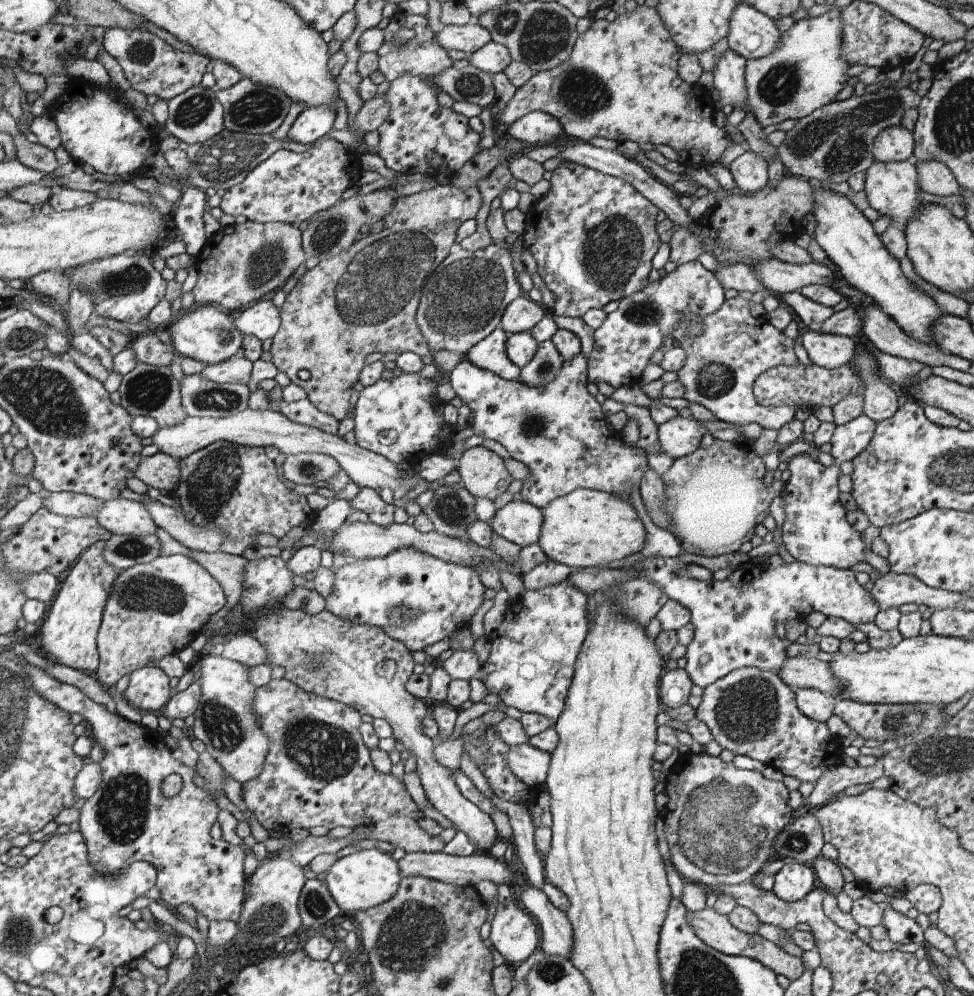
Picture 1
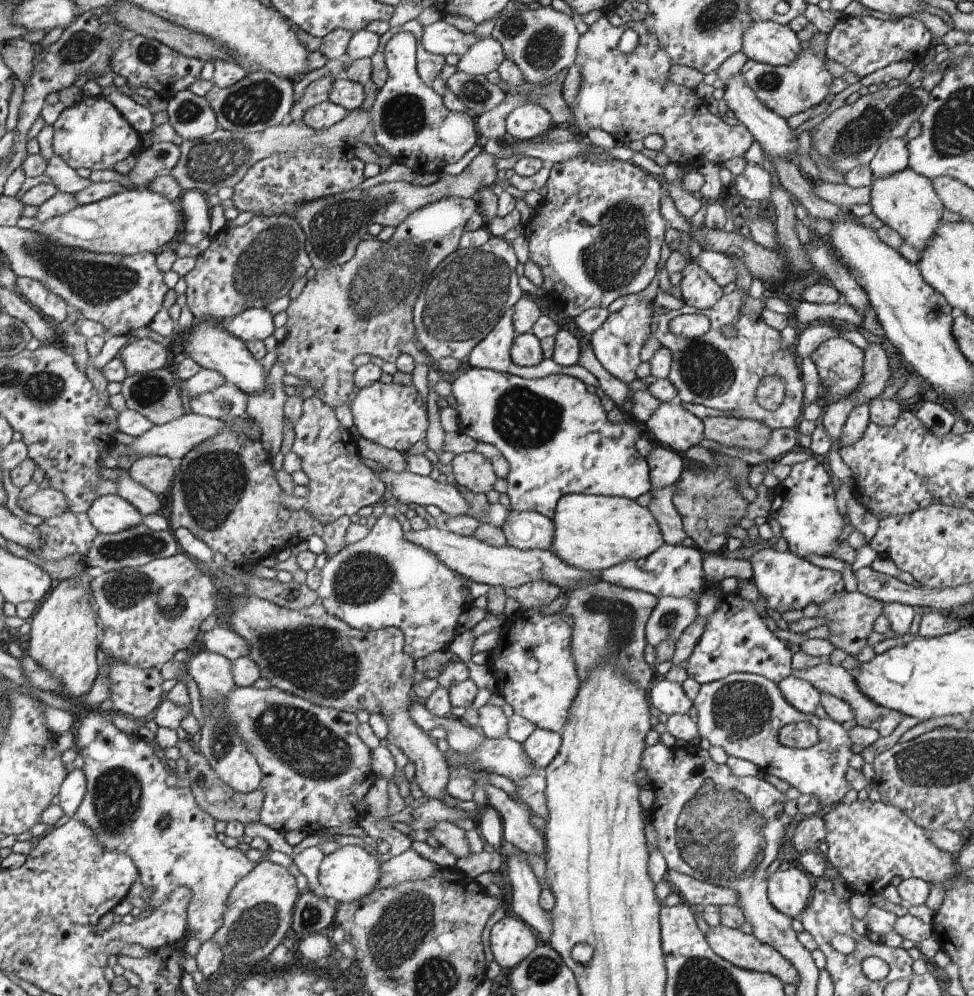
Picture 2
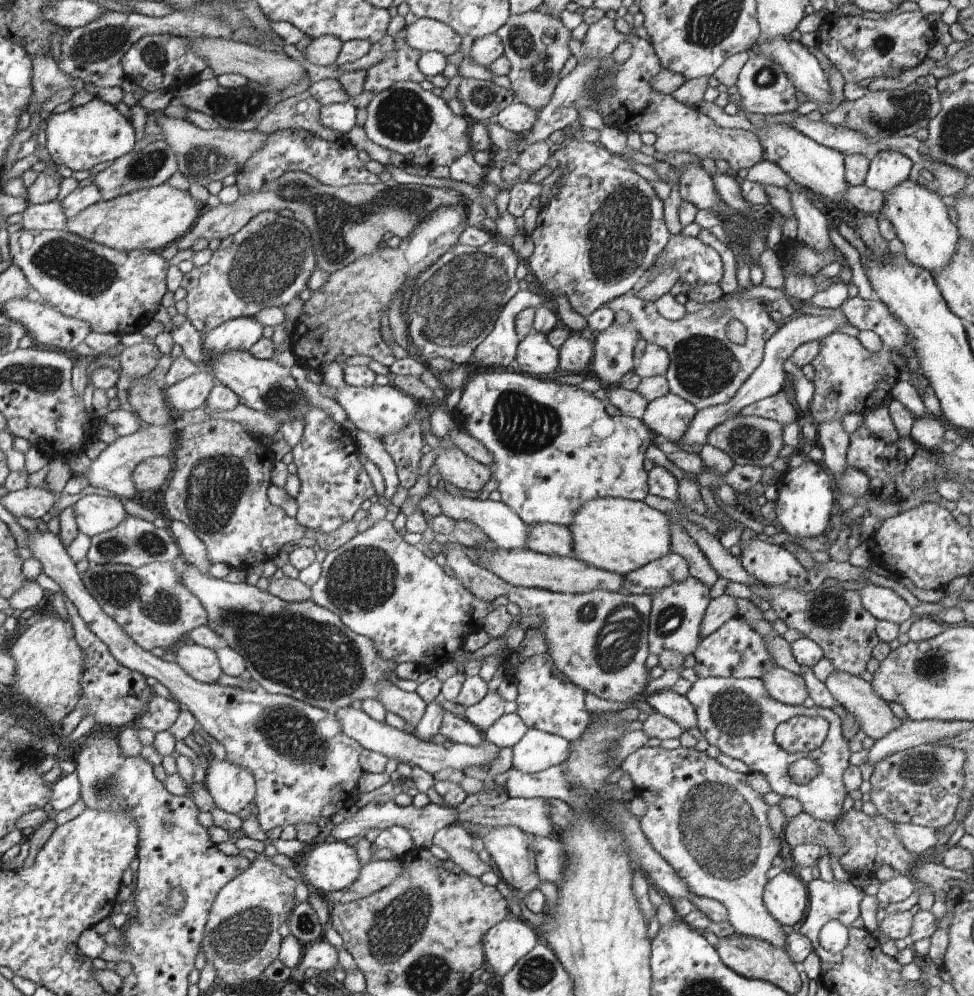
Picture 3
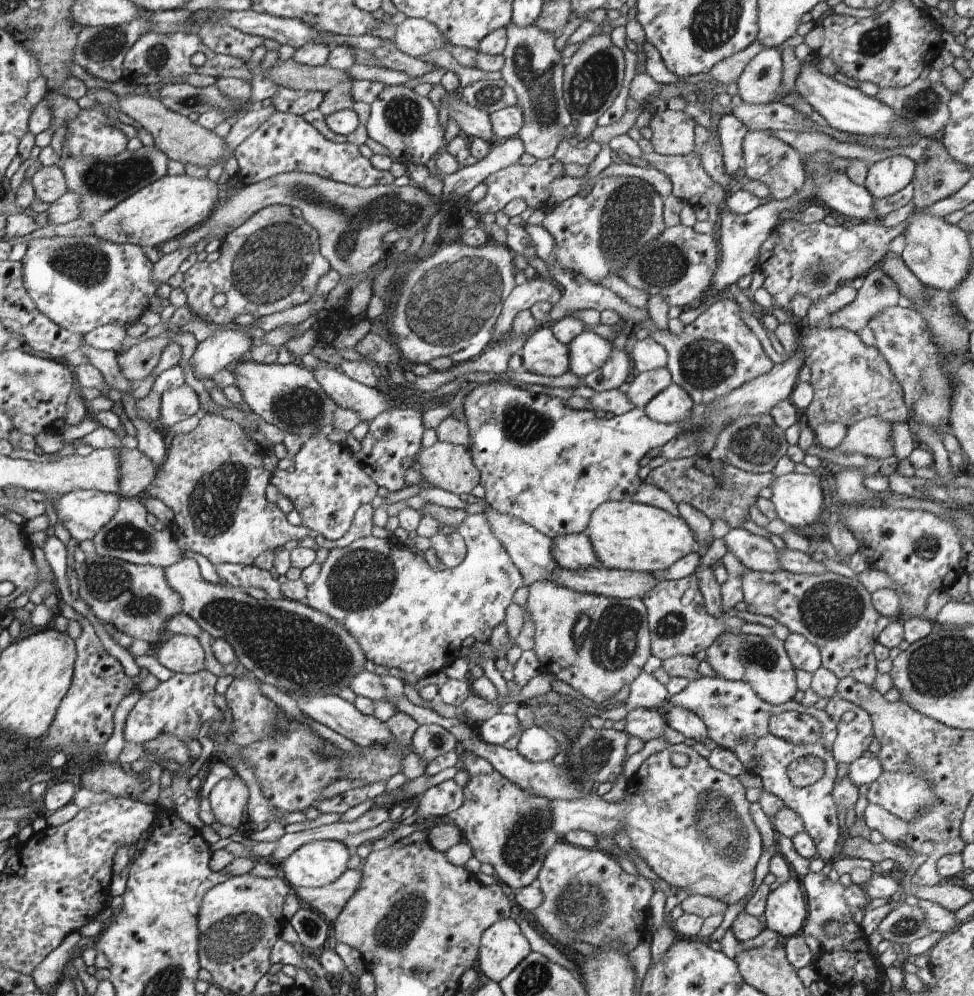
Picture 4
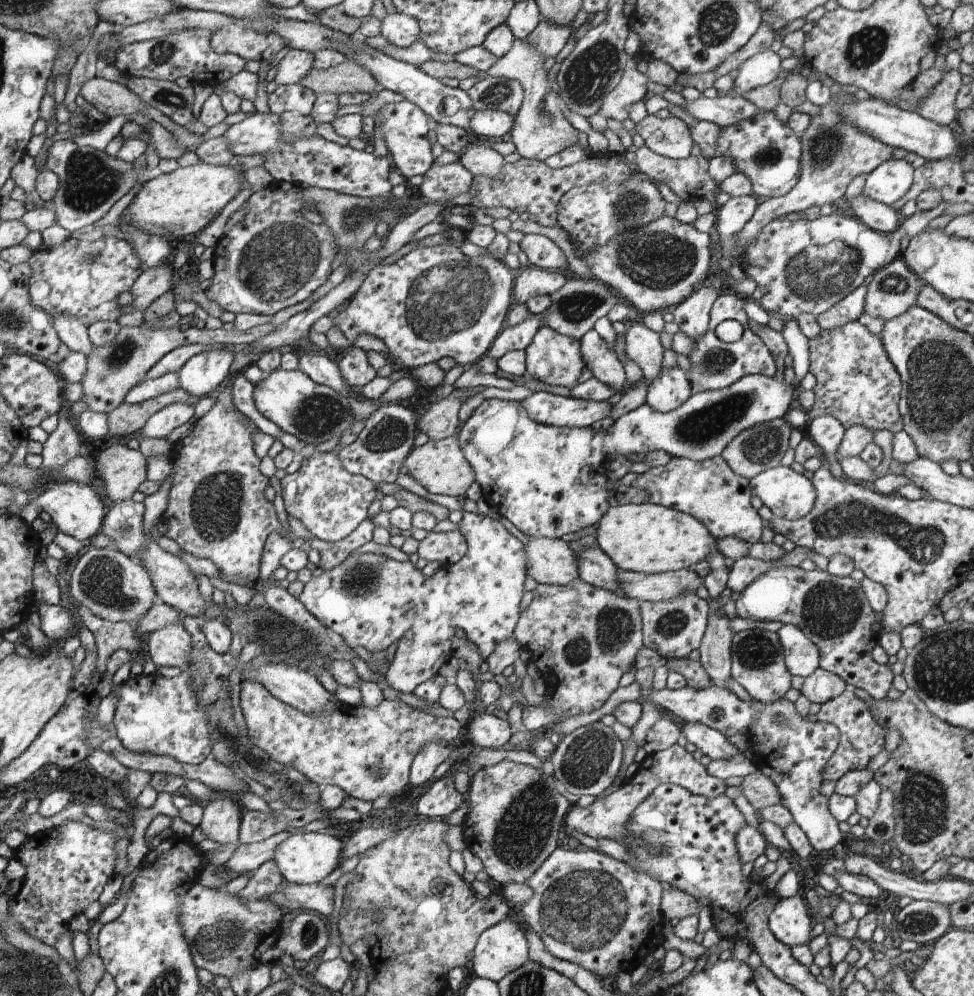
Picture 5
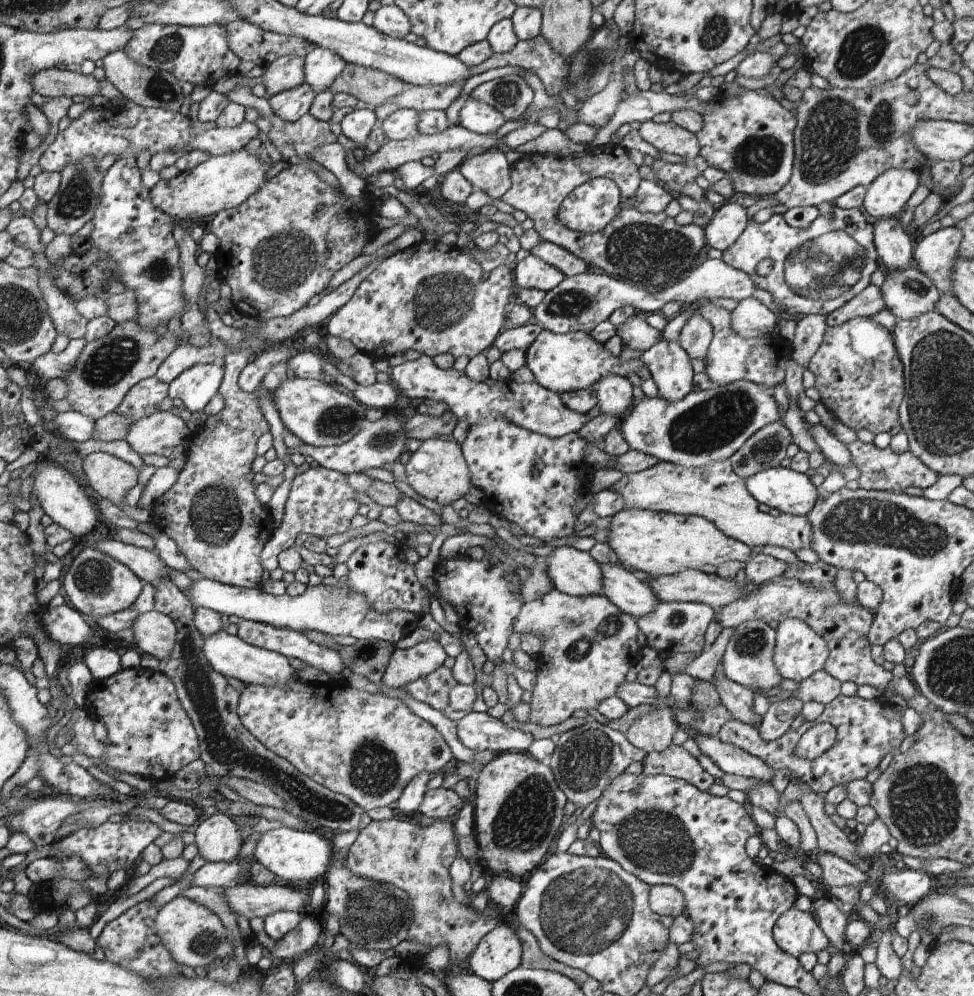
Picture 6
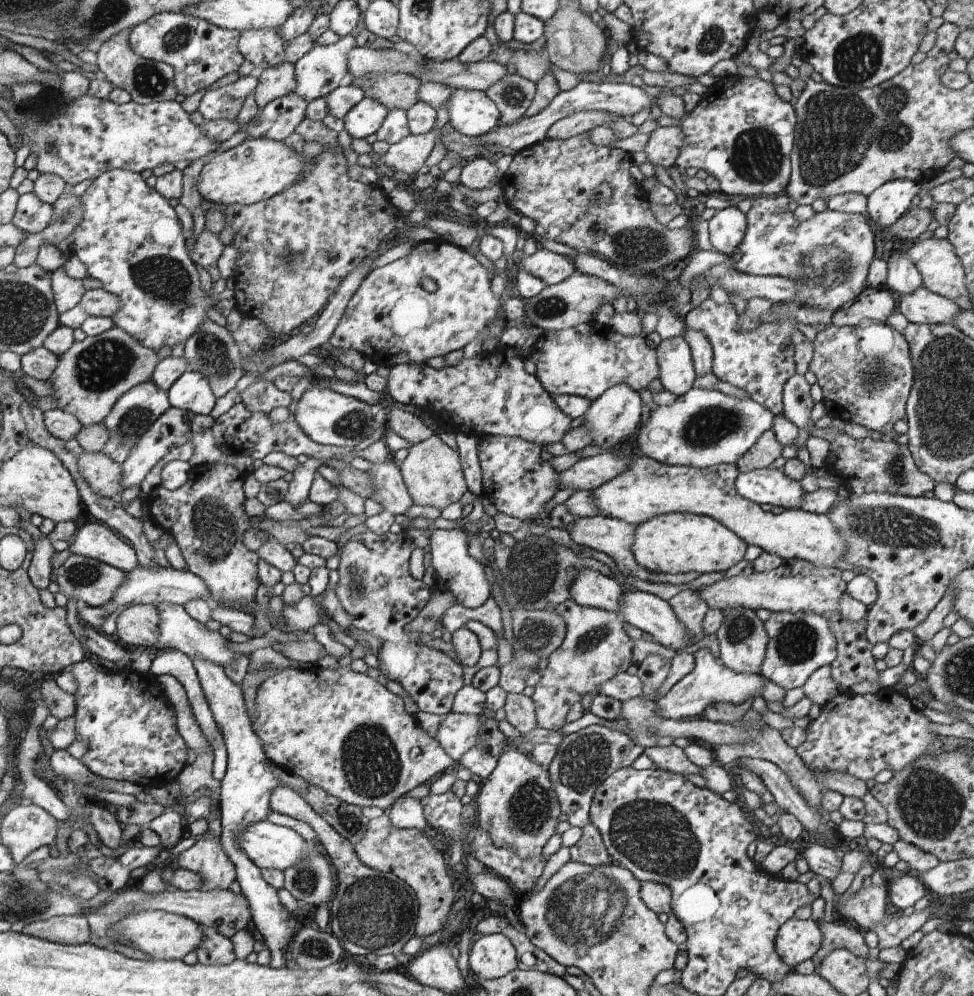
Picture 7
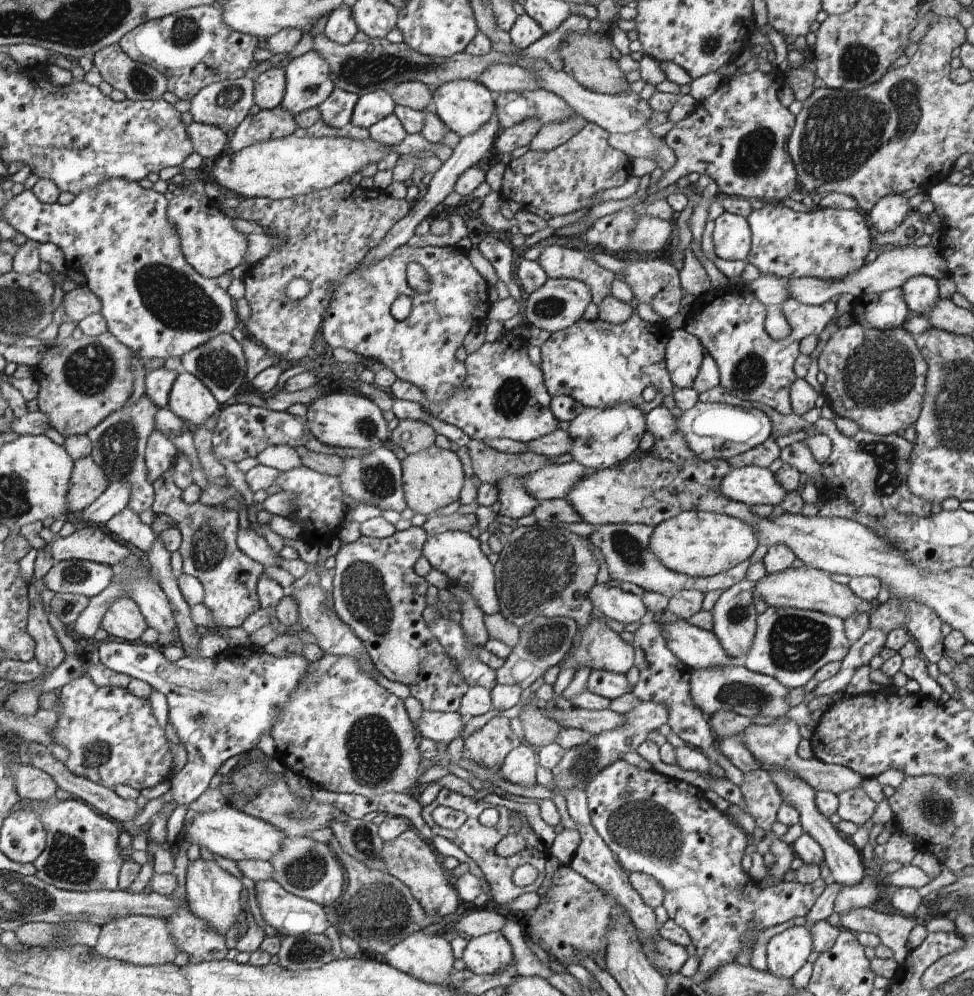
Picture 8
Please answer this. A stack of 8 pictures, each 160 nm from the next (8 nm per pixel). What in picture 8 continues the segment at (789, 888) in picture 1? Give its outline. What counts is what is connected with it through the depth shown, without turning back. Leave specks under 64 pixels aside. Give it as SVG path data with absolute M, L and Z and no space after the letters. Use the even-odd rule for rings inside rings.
M806 926L784 930L766 944L769 971L777 977L793 977L807 963L812 951L812 935Z

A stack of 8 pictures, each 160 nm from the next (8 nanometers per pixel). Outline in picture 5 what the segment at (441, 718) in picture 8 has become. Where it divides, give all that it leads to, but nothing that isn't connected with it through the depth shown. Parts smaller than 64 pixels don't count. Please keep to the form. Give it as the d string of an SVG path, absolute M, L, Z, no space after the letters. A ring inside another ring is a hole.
M488 712L485 714L473 713L472 718L465 724L464 733L467 733L469 736L469 741L482 748L505 748L507 747L508 740L512 736L510 730L510 724L507 720L498 718Z

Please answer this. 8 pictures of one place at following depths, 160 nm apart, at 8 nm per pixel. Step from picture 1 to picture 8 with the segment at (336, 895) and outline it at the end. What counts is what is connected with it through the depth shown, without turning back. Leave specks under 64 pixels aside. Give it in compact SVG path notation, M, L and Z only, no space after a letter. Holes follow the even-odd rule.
M227 804L217 811L195 814L192 820L186 822L180 842L185 840L186 835L191 844L205 846L213 854L220 854L220 856L238 863L244 859L270 861L282 850L287 836L283 830L277 829L272 823L246 814L244 811L234 808L232 804Z

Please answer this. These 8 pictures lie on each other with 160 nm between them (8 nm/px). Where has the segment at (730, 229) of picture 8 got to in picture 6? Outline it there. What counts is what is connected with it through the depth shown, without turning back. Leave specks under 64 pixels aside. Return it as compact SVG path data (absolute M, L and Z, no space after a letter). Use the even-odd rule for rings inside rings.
M730 202L715 211L705 226L710 247L724 252L731 247L746 228L746 209L739 203Z

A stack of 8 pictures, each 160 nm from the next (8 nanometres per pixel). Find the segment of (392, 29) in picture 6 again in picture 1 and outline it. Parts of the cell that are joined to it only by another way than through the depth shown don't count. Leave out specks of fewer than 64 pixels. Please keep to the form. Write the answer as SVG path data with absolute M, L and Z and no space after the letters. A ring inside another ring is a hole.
M473 19L464 26L446 25L442 31L435 34L435 39L447 51L454 48L471 55L491 41L491 34Z

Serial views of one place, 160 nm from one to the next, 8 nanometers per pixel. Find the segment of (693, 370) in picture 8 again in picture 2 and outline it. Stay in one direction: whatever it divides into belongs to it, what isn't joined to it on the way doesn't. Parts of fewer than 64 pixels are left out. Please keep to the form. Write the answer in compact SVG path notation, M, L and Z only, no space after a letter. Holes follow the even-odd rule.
M662 403L644 424L654 440L680 454L705 438L703 420L682 408L681 404Z

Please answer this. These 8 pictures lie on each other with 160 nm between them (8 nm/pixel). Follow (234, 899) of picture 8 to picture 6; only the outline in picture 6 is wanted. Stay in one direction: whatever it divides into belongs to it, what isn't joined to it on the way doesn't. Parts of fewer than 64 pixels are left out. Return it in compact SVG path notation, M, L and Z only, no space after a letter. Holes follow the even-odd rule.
M216 812L198 822L194 827L194 834L199 853L209 862L236 860L243 836L234 817Z

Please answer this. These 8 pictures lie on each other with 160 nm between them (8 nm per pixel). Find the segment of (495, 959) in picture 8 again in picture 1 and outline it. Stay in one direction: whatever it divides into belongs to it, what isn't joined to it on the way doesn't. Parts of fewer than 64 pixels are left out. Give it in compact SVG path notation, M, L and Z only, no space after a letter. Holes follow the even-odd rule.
M506 883L498 884L496 914L488 925L487 936L507 964L524 962L538 948L538 932L532 918L518 906Z

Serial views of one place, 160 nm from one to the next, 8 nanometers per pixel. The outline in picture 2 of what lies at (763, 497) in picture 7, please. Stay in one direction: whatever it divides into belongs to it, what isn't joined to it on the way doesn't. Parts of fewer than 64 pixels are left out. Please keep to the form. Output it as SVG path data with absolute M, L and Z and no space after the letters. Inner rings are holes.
M817 456L792 465L787 478L774 488L774 495L776 500L770 513L781 526L779 536L786 540L788 550L795 555L804 558L810 554L832 556L840 545L845 544L844 541L840 543L840 534L847 523L846 516L840 515L836 507L834 488Z

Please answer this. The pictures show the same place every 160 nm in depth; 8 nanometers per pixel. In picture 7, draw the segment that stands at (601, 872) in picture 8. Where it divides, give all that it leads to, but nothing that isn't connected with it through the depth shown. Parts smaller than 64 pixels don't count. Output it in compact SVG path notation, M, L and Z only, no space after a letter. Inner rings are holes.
M592 823L582 830L580 840L569 849L571 860L592 866L613 864L600 831Z

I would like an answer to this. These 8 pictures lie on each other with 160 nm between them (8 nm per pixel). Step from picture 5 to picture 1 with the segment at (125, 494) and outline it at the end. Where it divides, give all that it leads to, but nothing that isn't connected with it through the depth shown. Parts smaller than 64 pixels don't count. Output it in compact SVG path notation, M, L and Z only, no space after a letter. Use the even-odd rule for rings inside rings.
M159 452L144 458L135 477L156 490L172 491L182 480L182 463L172 455Z

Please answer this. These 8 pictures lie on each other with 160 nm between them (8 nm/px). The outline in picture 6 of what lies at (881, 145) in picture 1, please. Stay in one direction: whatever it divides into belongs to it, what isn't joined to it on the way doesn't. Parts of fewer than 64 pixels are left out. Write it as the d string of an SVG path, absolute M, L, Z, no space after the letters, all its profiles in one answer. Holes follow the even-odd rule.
M892 167L879 174L868 185L863 205L874 218L896 216L904 210L906 202L921 184L916 170Z

